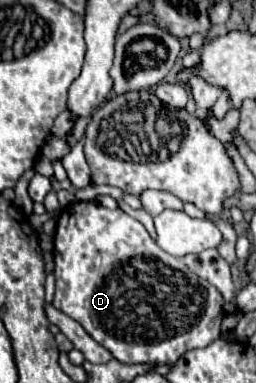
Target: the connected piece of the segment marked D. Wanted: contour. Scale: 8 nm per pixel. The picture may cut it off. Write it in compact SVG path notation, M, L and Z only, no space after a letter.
M75 202L57 218L55 232L55 296L53 306L77 320L85 332L107 348L123 364L171 366L191 348L205 348L221 336L225 316L237 312L237 302L227 302L223 294L205 278L193 274L179 258L163 252L141 222L123 210L109 210L99 202Z

